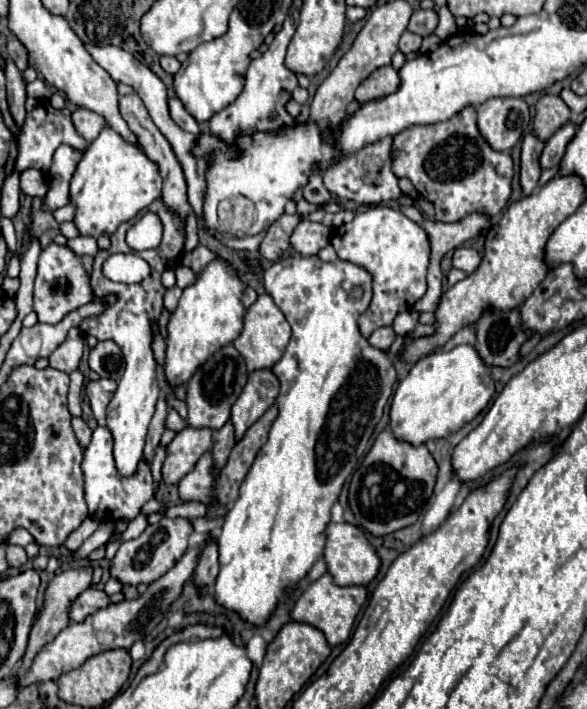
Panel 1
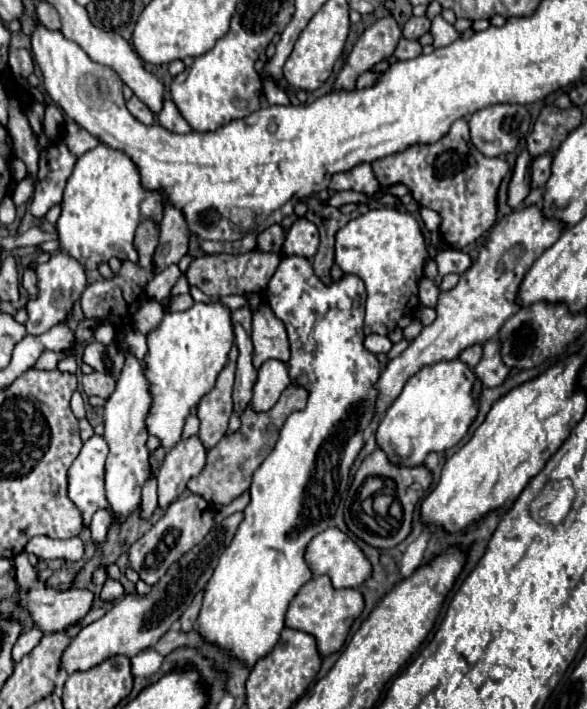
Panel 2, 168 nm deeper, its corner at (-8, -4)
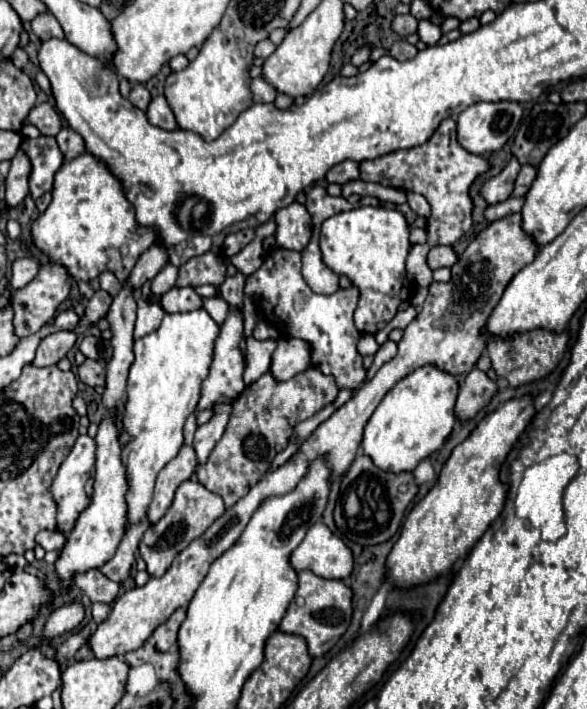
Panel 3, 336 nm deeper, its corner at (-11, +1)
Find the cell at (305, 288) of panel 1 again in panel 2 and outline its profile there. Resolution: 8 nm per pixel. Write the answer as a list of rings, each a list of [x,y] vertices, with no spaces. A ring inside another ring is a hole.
[[[282,257],[280,267],[268,281],[264,299],[288,333],[290,379],[292,383],[306,387],[310,397],[302,411],[296,411],[286,419],[274,451],[256,469],[250,485],[252,501],[244,509],[244,521],[240,523],[230,547],[222,553],[220,563],[204,589],[200,615],[196,619],[196,631],[202,639],[218,645],[228,657],[246,667],[252,667],[272,651],[284,629],[284,615],[290,601],[296,597],[298,589],[312,579],[312,571],[304,559],[304,549],[314,535],[330,527],[348,489],[350,467],[364,445],[362,433],[374,415],[374,403],[378,397],[374,383],[380,377],[378,359],[362,345],[364,331],[360,327],[364,321],[366,289],[356,275],[344,275],[340,281],[324,285],[306,257]]]

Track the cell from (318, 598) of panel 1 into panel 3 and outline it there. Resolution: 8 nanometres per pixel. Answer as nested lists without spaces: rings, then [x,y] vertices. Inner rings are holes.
[[[303,570],[299,572],[299,588],[283,616],[283,622],[279,624],[279,630],[303,636],[307,640],[309,654],[323,656],[345,634],[353,616],[351,604],[353,604],[353,590],[343,580],[325,580],[313,574],[311,570]]]

